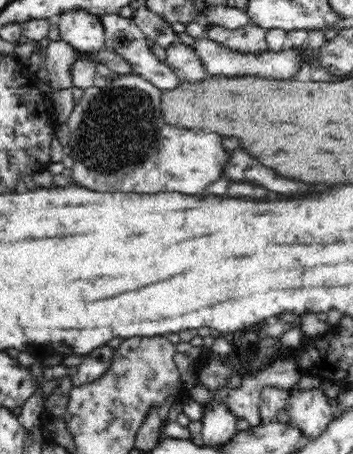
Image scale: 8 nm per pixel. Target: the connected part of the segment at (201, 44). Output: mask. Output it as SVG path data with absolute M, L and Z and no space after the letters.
M202 38L202 40L195 39L193 49L210 76L230 78L258 76L262 79L292 80L292 78L298 78L305 62L303 52L290 45L278 52L268 49L257 53L238 53L208 38Z

